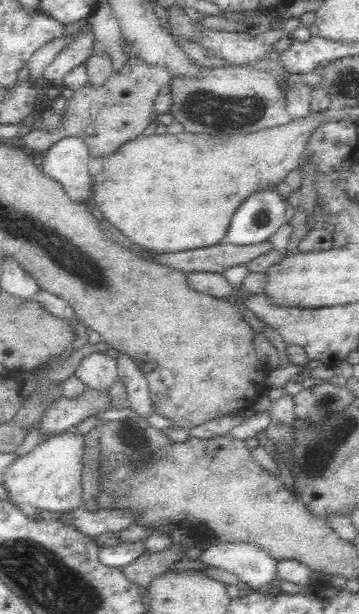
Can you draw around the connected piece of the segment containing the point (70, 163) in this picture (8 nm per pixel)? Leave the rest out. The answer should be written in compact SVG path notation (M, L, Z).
M69 136L55 142L38 162L46 176L61 182L74 202L81 202L92 197L93 177L87 171L91 157L85 142Z

